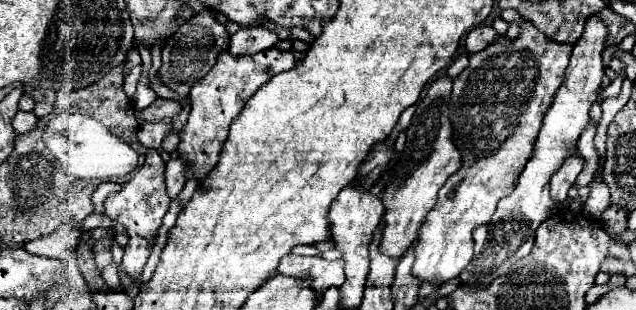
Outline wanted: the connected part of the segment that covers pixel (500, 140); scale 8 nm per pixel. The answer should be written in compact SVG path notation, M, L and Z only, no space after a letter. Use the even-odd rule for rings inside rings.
M516 18L512 22L520 24L520 36L514 42L510 42L510 46L506 38L500 38L486 50L470 54L468 68L464 68L464 72L452 82L450 124L454 132L454 144L462 152L462 168L446 180L446 184L438 192L436 206L426 216L420 228L414 252L416 260L412 266L412 274L418 280L448 282L456 278L466 268L466 264L470 264L474 256L472 242L474 228L488 224L496 210L496 204L514 190L520 172L532 158L534 142L542 128L546 108L550 108L550 100L554 100L556 90L564 82L564 70L570 62L572 44L560 44L550 40L548 36L542 36L542 32L534 24L522 18Z

